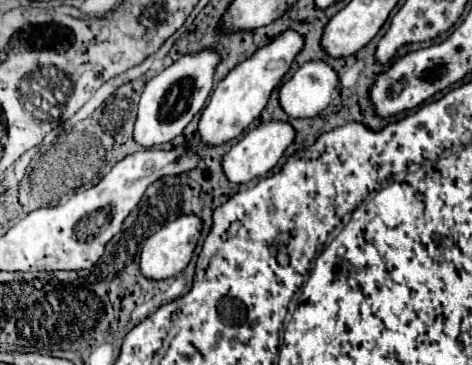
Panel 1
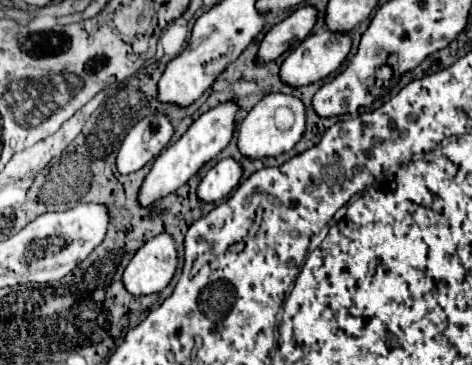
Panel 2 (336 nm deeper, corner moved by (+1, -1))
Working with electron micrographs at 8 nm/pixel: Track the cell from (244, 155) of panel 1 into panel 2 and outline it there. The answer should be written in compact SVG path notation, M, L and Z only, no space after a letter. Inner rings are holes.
M222 158L208 174L202 178L198 186L198 196L204 202L218 202L224 200L238 184L244 174L244 168L234 158Z

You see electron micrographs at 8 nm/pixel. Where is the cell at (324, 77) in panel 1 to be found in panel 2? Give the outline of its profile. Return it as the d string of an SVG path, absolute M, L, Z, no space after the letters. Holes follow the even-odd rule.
M268 94L264 96L252 110L250 114L242 120L240 130L238 130L238 148L244 156L248 158L264 158L264 156L278 156L282 152L288 152L294 148L294 144L302 138L306 128L306 106L300 98L290 96L290 94ZM280 106L288 106L294 112L294 122L288 130L278 128L276 124L276 110Z

